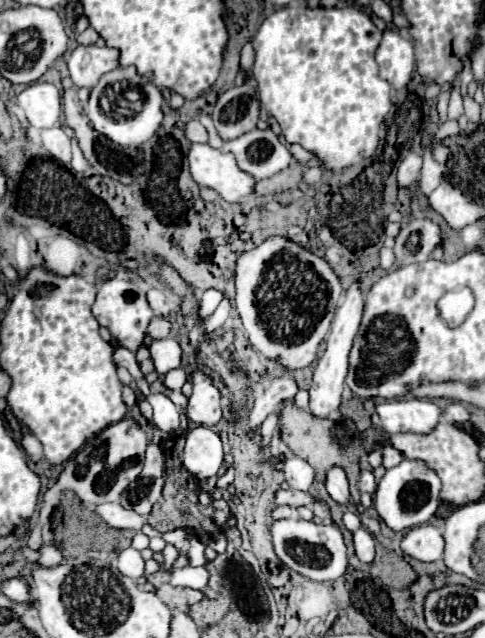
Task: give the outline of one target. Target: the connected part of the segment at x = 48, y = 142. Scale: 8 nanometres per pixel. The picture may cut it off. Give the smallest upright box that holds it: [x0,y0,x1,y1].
[42,128,70,162]

